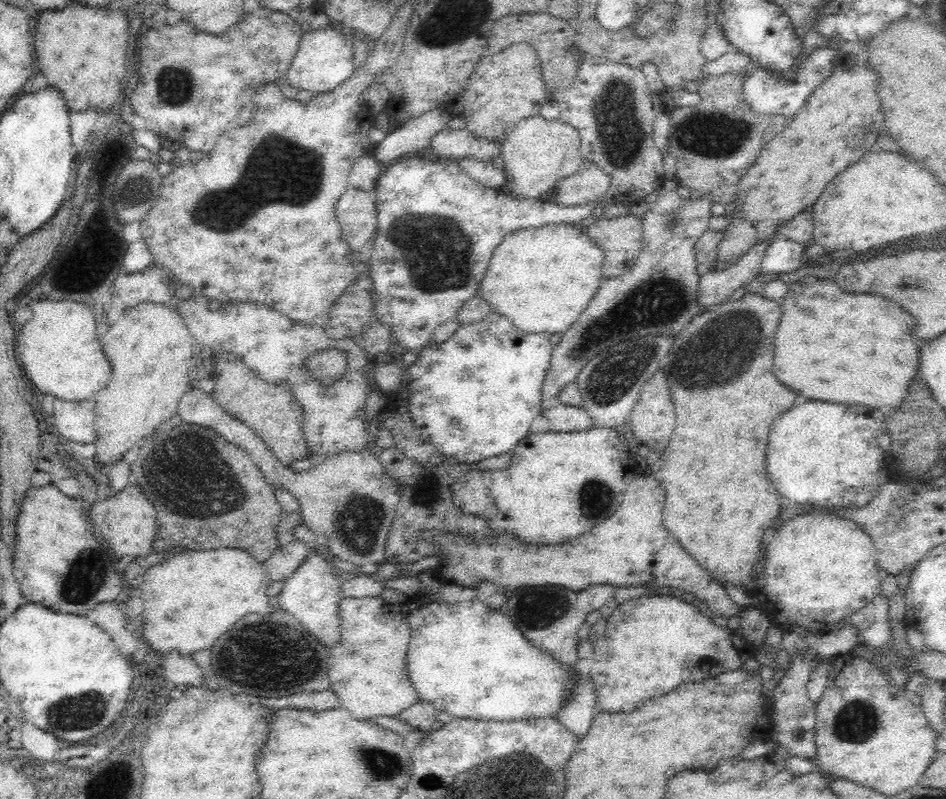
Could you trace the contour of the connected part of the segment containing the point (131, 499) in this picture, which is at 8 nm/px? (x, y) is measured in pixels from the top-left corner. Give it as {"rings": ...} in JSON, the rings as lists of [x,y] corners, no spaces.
{"rings":[[[136,484],[126,486],[120,494],[108,497],[108,500],[97,500],[89,511],[89,518],[92,518],[90,524],[96,528],[96,534],[98,532],[102,534],[97,537],[104,546],[112,550],[112,554],[116,554],[116,560],[130,556],[136,561],[138,557],[146,557],[155,552],[153,544],[156,536],[157,512],[150,500],[144,498],[144,492]]]}

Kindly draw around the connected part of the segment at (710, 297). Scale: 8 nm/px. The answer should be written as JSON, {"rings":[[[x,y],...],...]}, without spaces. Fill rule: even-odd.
{"rings":[[[775,233],[770,238],[764,238],[760,244],[749,248],[734,265],[716,272],[704,272],[700,276],[699,303],[706,311],[716,310],[716,307],[726,300],[732,299],[740,288],[746,287],[760,273],[765,252],[774,239],[782,237]]]}

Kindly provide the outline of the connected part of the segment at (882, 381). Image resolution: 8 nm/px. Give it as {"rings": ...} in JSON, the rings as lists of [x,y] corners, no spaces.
{"rings":[[[812,278],[812,284],[796,282],[791,286],[790,294],[782,302],[782,320],[774,336],[776,378],[810,400],[838,400],[842,404],[864,404],[870,408],[898,408],[908,396],[908,388],[920,366],[920,350],[912,338],[914,318],[898,304],[880,295],[842,292],[835,279]]]}

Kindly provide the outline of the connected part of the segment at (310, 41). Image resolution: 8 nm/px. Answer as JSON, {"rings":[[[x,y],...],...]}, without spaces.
{"rings":[[[328,26],[320,30],[304,32],[295,58],[292,59],[292,65],[285,77],[298,90],[307,90],[311,94],[325,93],[346,82],[356,70],[354,65],[350,37]]]}

